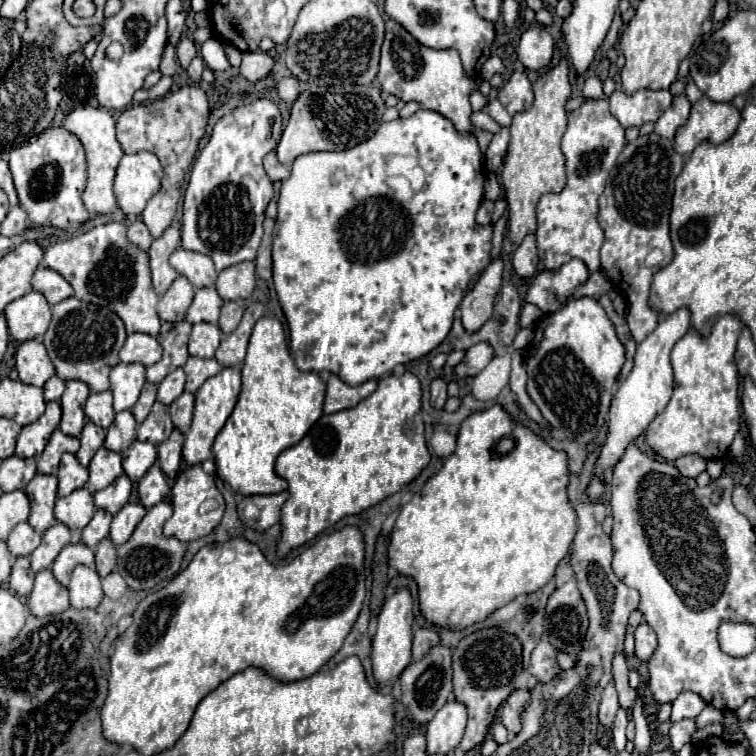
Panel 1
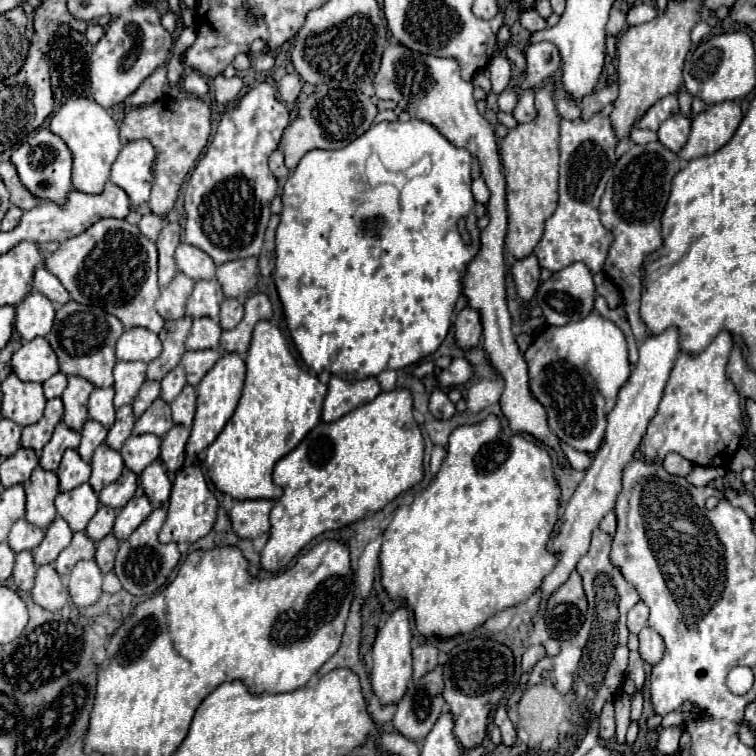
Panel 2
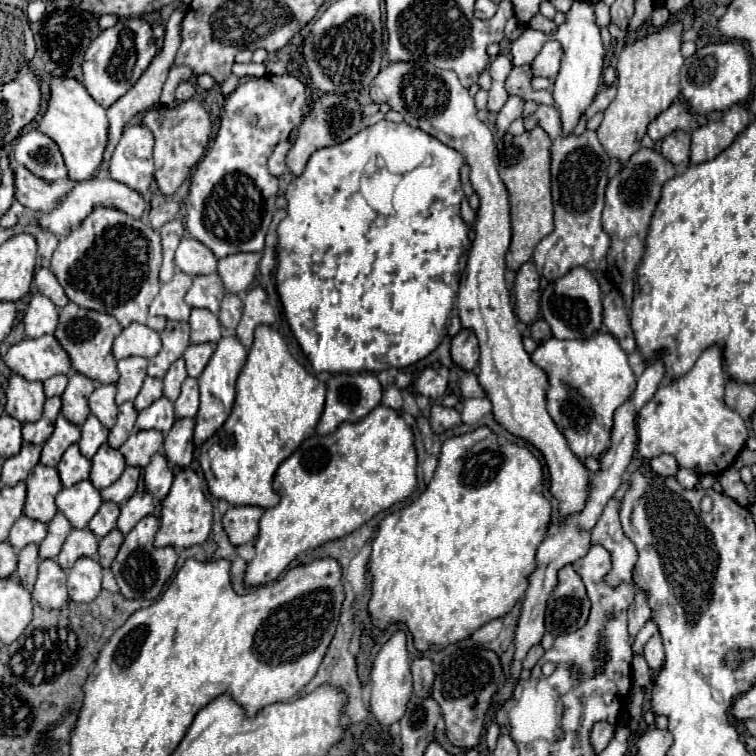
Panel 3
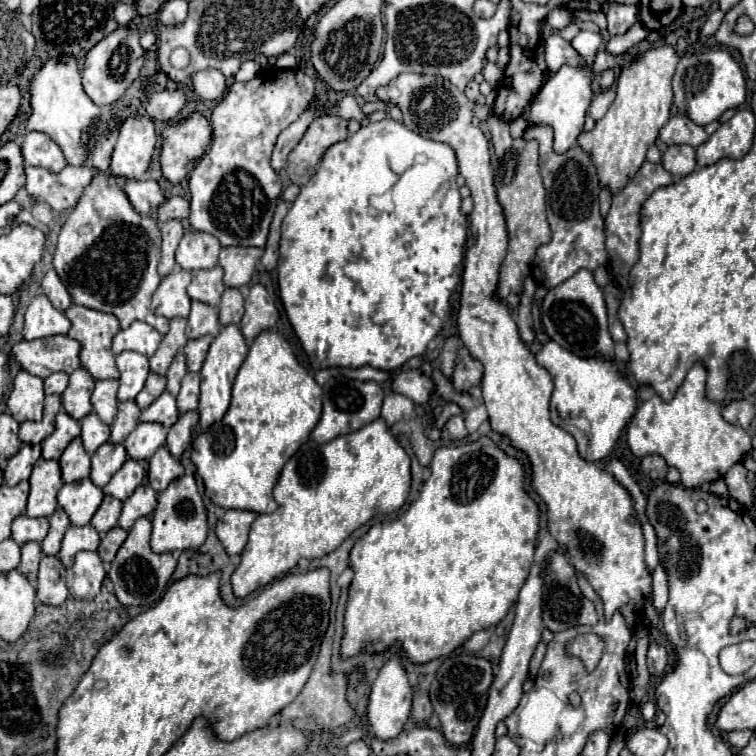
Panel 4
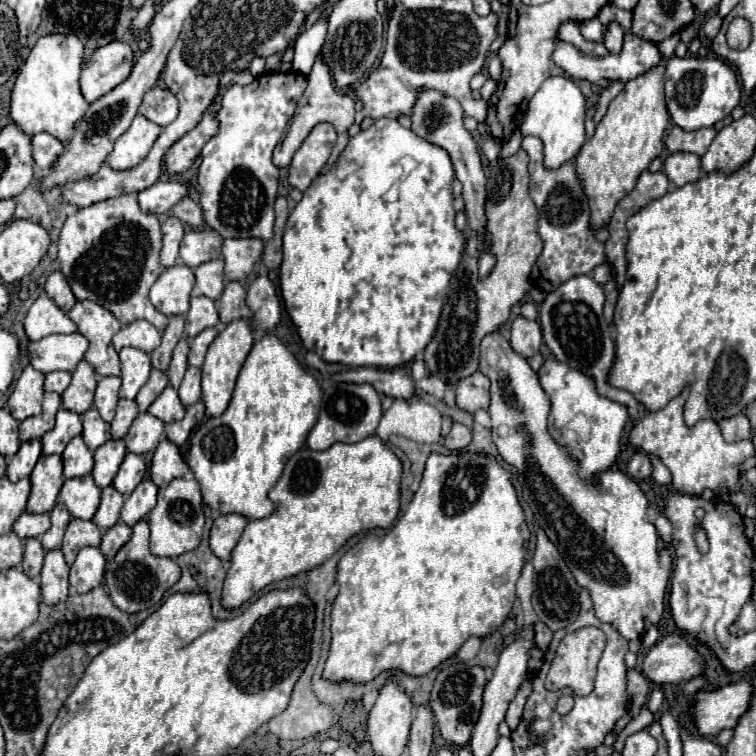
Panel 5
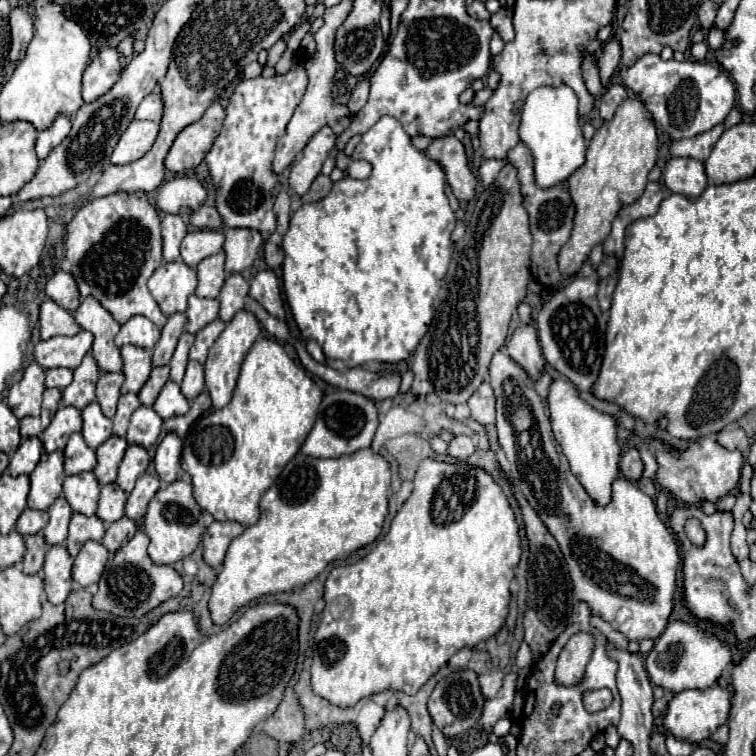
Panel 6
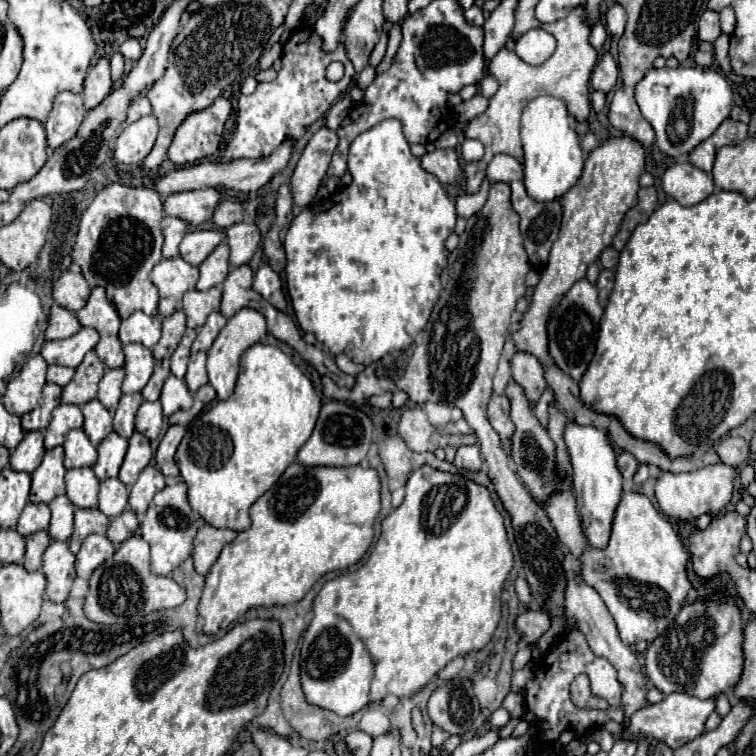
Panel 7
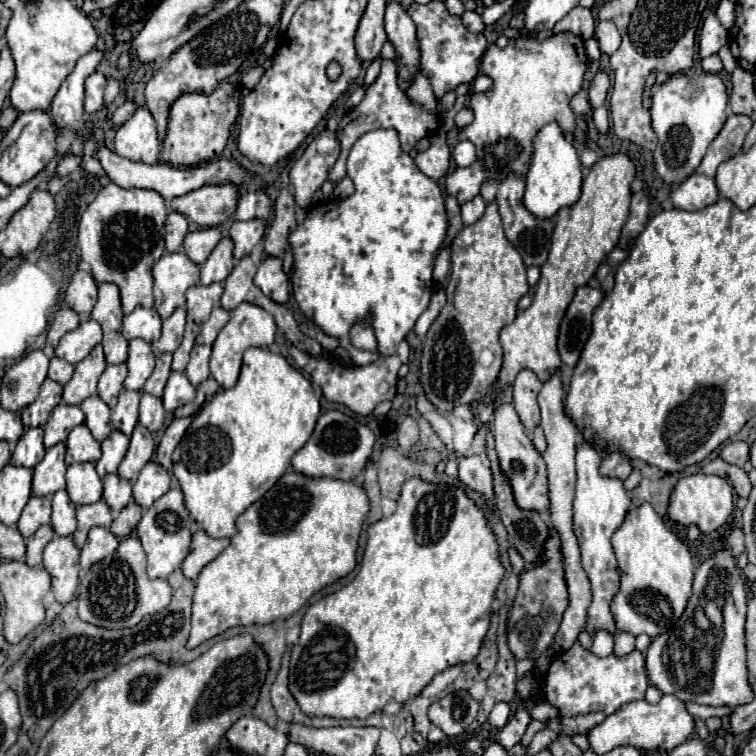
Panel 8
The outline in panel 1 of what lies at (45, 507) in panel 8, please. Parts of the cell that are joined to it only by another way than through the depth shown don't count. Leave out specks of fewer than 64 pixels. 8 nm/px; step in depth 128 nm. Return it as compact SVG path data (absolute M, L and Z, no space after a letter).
M28 522L18 524L6 540L12 556L28 556L40 546L40 542L42 542L42 534L36 532Z

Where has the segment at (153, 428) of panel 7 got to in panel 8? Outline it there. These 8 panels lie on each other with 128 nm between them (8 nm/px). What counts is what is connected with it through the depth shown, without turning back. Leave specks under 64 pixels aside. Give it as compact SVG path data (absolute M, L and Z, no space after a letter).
M142 394L140 398L140 424L150 432L158 432L164 428L164 406L162 400L150 394Z

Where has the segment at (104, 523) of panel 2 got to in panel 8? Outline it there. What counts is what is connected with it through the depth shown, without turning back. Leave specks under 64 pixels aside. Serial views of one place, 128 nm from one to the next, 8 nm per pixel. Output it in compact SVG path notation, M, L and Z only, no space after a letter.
M108 474L104 478L102 498L110 510L120 512L132 500L132 484L128 480L122 480L118 474Z

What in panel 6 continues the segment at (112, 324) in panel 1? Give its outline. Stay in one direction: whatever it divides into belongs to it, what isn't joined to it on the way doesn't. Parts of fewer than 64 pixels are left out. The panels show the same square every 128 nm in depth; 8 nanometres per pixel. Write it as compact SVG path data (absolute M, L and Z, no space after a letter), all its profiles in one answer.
M88 296L84 302L76 308L74 320L82 330L88 330L94 334L92 344L92 356L100 368L100 372L120 372L122 370L122 356L120 348L114 344L114 336L120 330L120 324L112 318L112 314L102 308L102 304Z

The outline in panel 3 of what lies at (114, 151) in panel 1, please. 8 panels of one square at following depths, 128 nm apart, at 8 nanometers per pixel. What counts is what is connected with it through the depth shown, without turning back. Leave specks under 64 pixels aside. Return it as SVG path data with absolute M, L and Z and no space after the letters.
M54 78L50 90L52 96L48 112L42 116L38 130L50 136L60 146L70 180L74 182L92 180L100 170L100 164L104 160L104 150L108 144L106 110L98 102L94 102L92 96L86 92L86 88L74 78Z

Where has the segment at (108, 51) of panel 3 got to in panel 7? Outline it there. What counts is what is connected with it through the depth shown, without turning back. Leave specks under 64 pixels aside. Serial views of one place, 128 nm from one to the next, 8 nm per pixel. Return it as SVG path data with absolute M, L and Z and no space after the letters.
M104 56L94 66L90 66L88 76L84 80L84 108L96 108L108 94L112 92L112 76L110 76L110 60Z

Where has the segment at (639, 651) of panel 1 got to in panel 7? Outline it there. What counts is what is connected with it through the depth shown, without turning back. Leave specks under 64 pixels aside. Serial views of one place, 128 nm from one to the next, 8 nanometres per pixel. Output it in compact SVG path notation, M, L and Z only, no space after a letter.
M712 596L706 602L694 602L680 610L676 620L648 646L646 650L646 676L652 686L664 694L684 692L696 698L716 698L730 690L742 672L742 620L740 610L732 598Z

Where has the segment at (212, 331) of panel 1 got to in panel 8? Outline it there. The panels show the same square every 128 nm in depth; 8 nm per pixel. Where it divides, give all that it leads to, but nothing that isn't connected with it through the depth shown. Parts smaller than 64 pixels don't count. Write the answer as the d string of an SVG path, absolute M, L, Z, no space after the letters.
M220 282L210 284L210 286L192 286L186 292L188 300L188 318L194 320L196 324L202 324L208 320L212 308L220 306L220 296L224 292L224 286Z

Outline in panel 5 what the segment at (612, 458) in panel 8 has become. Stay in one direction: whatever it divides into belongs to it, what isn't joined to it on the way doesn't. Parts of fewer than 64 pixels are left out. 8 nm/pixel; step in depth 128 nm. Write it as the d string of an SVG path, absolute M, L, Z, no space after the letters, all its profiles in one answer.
M636 452L632 456L632 460L628 462L628 472L634 476L634 478L648 478L652 474L652 464L650 464L650 458L642 452Z

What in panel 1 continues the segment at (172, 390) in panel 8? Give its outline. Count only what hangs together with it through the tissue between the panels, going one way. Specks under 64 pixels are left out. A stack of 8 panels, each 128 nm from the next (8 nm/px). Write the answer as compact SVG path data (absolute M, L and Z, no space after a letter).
M154 402L148 418L138 428L138 440L140 442L152 442L152 444L158 446L170 436L172 430L174 430L174 426L172 426L172 420L170 420L168 406Z

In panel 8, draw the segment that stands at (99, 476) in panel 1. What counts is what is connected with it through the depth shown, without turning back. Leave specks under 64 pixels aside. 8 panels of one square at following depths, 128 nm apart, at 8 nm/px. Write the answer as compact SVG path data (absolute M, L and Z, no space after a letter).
M120 430L110 432L110 436L102 442L102 458L96 462L96 472L100 478L118 470L122 458L126 456L128 444L130 440L126 434L122 434Z

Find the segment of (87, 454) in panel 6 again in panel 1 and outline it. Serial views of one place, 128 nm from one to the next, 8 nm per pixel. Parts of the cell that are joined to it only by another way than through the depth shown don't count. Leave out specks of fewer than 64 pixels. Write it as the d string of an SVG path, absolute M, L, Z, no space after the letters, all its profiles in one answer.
M64 454L58 470L58 496L68 496L88 482L88 470L74 454Z

